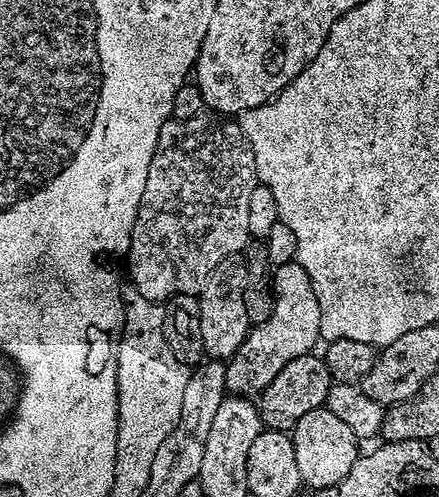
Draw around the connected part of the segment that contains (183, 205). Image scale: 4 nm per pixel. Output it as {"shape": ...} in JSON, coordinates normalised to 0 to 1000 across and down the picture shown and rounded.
{"shape":[[[472,225],[440,241],[380,243],[358,274],[358,298],[339,330],[330,386],[321,386],[321,410],[285,513],[285,551],[298,557],[308,590],[364,612],[399,592],[451,594],[503,523],[560,505],[572,479],[567,392],[583,370],[576,306],[542,243]]]}

